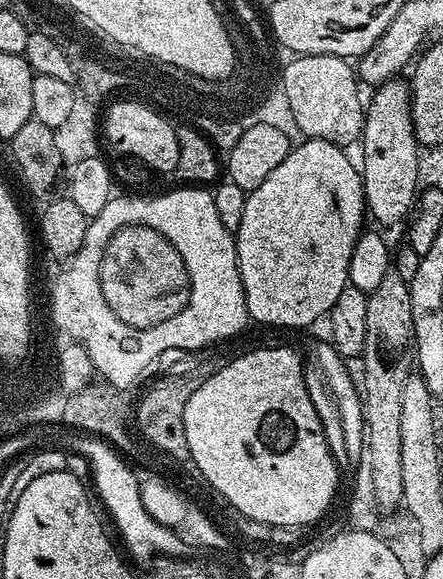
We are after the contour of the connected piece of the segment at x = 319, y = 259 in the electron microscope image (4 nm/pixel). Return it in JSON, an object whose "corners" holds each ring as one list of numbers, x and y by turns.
{"corners":[[323,139,299,142,264,177,263,183,247,194,236,242,246,314,253,322,255,319,270,327,306,327,321,315,329,316,336,297,348,286,348,261,355,241,364,230,362,215,364,219,367,210,359,168,342,151,345,150,339,144]]}

